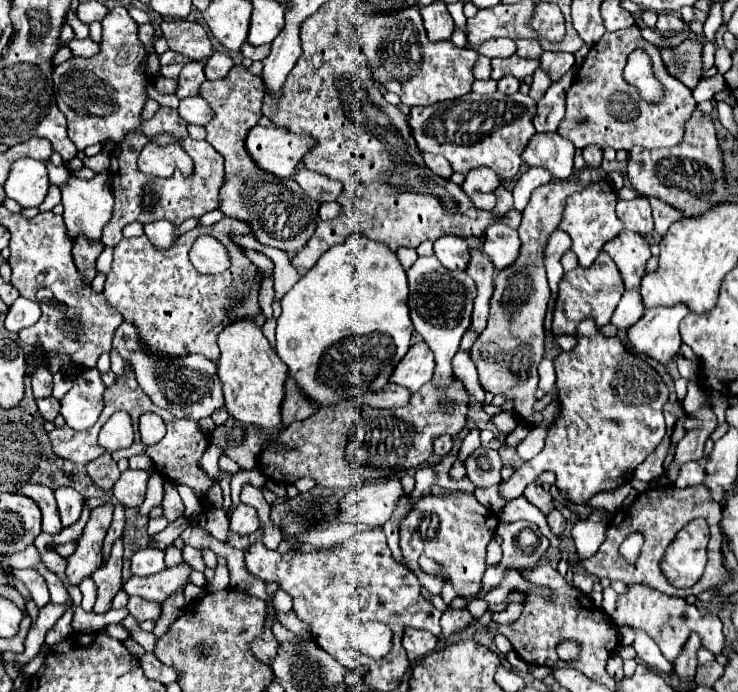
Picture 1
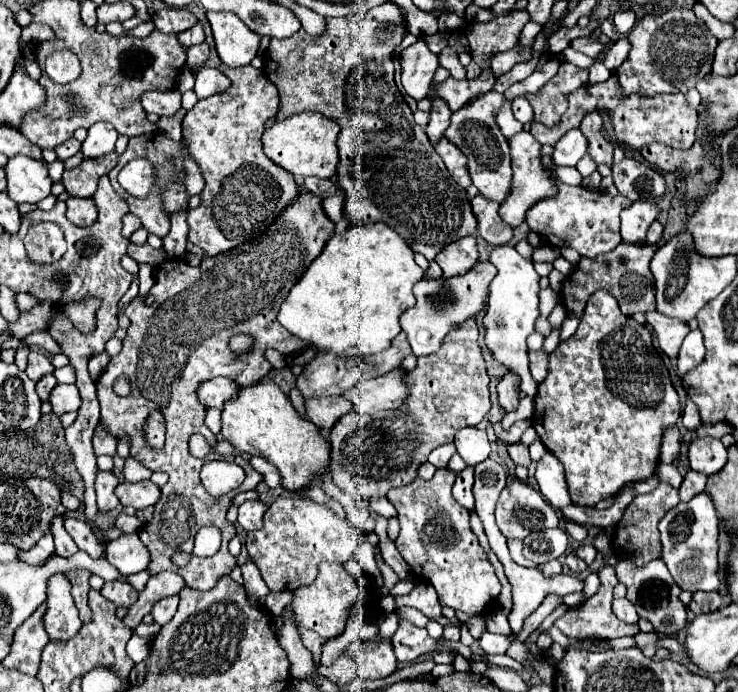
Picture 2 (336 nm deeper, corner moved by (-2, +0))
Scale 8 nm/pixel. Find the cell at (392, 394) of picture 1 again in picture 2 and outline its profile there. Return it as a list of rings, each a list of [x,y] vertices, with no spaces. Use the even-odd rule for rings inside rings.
[[[316,397],[306,399],[306,411],[312,423],[330,429],[342,415],[352,411],[352,403],[346,397]]]

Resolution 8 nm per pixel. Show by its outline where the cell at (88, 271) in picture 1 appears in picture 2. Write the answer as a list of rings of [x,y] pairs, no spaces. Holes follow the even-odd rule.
[[[70,197],[66,201],[68,211],[66,217],[78,227],[90,227],[96,223],[96,205],[92,199],[80,199],[80,197]]]

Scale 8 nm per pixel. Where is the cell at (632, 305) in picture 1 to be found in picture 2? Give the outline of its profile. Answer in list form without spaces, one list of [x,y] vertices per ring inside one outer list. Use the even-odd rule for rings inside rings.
[[[648,311],[648,313],[644,313],[644,317],[646,317],[646,323],[652,325],[661,351],[670,359],[676,359],[680,345],[690,331],[688,325],[682,321],[672,321],[658,311]]]

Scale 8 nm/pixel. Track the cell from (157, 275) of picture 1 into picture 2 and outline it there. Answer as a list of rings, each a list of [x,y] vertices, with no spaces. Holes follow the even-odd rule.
[[[304,191],[300,193],[300,201],[296,201],[296,205],[292,205],[292,209],[284,211],[280,215],[280,221],[274,221],[272,229],[266,229],[266,233],[262,233],[260,237],[238,245],[232,251],[214,255],[214,257],[204,257],[202,263],[198,267],[188,265],[184,259],[166,259],[164,263],[160,263],[156,267],[154,273],[154,287],[150,289],[152,295],[152,303],[148,303],[144,297],[134,297],[128,305],[124,305],[122,313],[130,319],[130,329],[126,333],[126,339],[122,343],[122,351],[110,359],[104,375],[98,379],[96,387],[98,387],[98,401],[102,407],[102,415],[100,415],[100,423],[104,427],[106,433],[114,435],[116,439],[126,437],[130,441],[130,455],[140,461],[142,465],[146,465],[152,471],[164,471],[170,475],[168,483],[162,487],[162,495],[158,499],[158,503],[154,505],[154,519],[150,523],[146,523],[138,537],[142,539],[142,543],[150,549],[150,573],[162,573],[162,571],[174,571],[180,573],[180,577],[186,581],[188,587],[198,589],[198,591],[208,591],[216,585],[218,577],[224,573],[230,573],[230,569],[236,565],[236,559],[228,553],[228,541],[236,535],[236,529],[232,523],[226,521],[226,511],[230,507],[230,501],[236,493],[242,491],[252,491],[256,489],[256,485],[260,481],[264,481],[264,477],[250,465],[250,461],[242,459],[242,457],[232,457],[234,463],[242,465],[246,471],[246,479],[244,483],[234,489],[232,493],[226,493],[224,497],[220,497],[218,501],[212,501],[210,493],[204,489],[202,481],[200,481],[200,467],[208,461],[208,459],[196,459],[190,455],[188,451],[188,437],[192,433],[202,433],[204,437],[210,437],[210,445],[216,447],[216,435],[204,425],[204,415],[206,415],[206,407],[198,401],[196,397],[196,389],[202,381],[208,381],[212,377],[224,375],[232,381],[238,381],[238,385],[250,385],[256,383],[260,379],[264,379],[272,365],[270,361],[264,357],[266,347],[274,347],[278,349],[282,355],[290,355],[292,351],[300,351],[304,347],[308,347],[308,343],[300,341],[298,337],[294,337],[292,333],[288,333],[276,319],[278,309],[282,305],[282,301],[286,299],[288,291],[292,289],[294,283],[298,283],[298,279],[304,275],[304,271],[310,267],[310,263],[322,253],[324,245],[328,243],[328,239],[334,235],[334,223],[328,221],[328,217],[324,215],[324,211],[320,209],[320,199],[316,199],[312,193]],[[234,335],[250,335],[252,337],[252,351],[248,353],[234,353],[230,349],[230,339]],[[120,375],[128,375],[132,381],[132,393],[128,397],[118,397],[112,391],[112,385],[116,381],[116,377]],[[150,411],[162,411],[166,417],[166,445],[162,451],[156,449],[148,449],[144,445],[144,419],[148,417]],[[204,525],[216,525],[222,531],[222,545],[218,549],[218,553],[214,557],[192,557],[190,563],[186,567],[176,567],[172,563],[172,555],[176,551],[186,551],[192,553],[194,547],[194,535],[198,533],[200,527]]]

